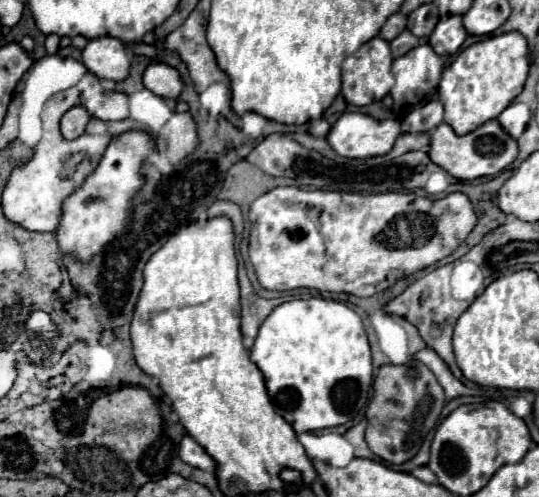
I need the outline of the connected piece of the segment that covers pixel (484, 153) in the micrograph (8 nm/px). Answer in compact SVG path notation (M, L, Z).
M491 119L483 123L481 127L477 127L475 131L461 135L461 137L455 135L455 131L447 123L441 123L439 127L431 131L431 145L429 145L431 161L461 181L495 175L503 171L507 165L511 165L517 153L519 153L517 141L497 123L497 119Z

